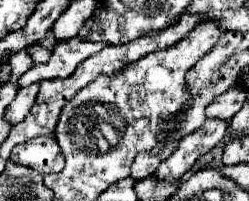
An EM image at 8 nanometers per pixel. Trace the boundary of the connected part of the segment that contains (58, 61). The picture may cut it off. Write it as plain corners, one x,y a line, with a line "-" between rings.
78,37
58,43
54,47
54,53
50,57
50,63
46,65
34,65
28,69
20,81
18,87
28,87
32,83
40,83
44,79
64,79
74,73
76,65
80,65
84,59
90,55
98,53
104,47
104,43
90,43
90,41
80,41

